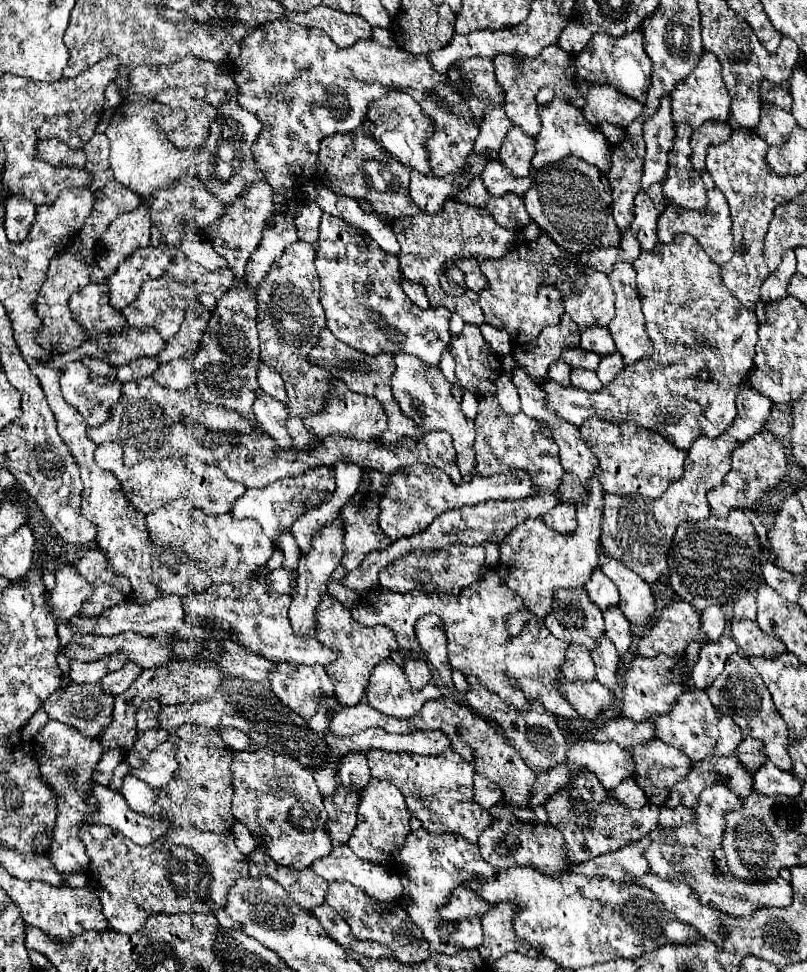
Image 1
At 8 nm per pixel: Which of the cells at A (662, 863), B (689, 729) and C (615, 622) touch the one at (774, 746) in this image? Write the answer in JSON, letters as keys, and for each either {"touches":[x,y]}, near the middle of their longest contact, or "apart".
{"A":"apart","B":{"touches":[723,713]},"C":"apart"}

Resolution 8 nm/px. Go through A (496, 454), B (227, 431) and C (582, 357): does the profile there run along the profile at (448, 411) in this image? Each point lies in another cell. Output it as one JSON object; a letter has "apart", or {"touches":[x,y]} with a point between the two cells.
{"A":{"touches":[474,442]},"B":{"touches":[452,445]},"C":"apart"}

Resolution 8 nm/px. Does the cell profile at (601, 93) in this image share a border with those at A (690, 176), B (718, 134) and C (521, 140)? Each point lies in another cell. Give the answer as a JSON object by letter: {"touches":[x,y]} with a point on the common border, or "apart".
{"A":"apart","B":"apart","C":"apart"}

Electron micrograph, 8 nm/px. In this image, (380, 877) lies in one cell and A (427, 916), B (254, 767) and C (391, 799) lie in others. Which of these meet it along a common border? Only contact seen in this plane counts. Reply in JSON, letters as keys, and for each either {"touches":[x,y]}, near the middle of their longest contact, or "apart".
{"A":{"touches":[401,883]},"B":{"touches":[321,858]},"C":{"touches":[364,859]}}

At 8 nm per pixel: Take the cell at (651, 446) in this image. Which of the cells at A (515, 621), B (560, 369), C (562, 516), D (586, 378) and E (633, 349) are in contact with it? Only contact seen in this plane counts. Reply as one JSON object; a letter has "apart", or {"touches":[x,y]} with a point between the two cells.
{"A":{"touches":[600,484]},"B":"apart","C":"apart","D":"apart","E":"apart"}

